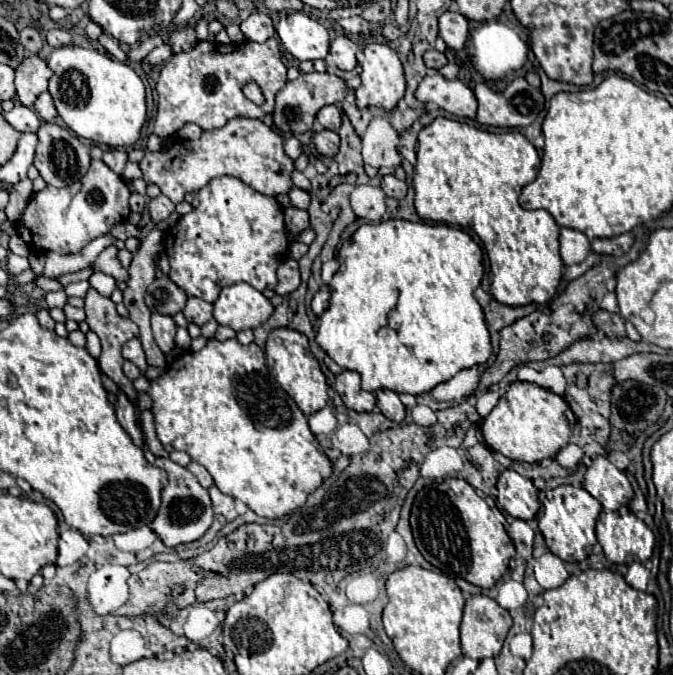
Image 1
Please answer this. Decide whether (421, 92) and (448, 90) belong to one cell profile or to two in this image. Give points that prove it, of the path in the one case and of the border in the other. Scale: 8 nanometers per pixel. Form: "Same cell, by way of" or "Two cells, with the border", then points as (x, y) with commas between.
Same cell, by way of (435, 95)

